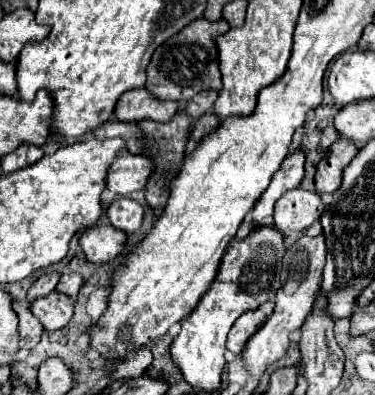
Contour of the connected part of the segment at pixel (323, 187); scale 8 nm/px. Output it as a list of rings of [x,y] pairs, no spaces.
[[[339,140],[329,148],[327,156],[319,162],[315,174],[315,188],[319,194],[331,194],[341,186],[343,168],[355,158],[357,152],[359,150],[349,140]]]

